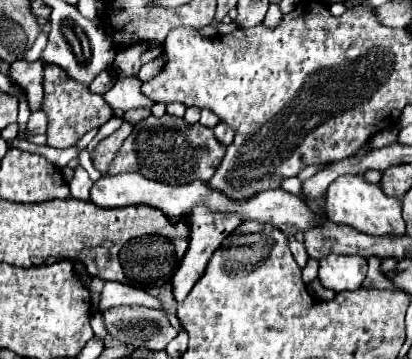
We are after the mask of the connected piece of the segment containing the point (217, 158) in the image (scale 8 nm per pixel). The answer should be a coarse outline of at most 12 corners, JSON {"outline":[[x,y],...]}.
{"outline":[[173,115],[137,123],[109,175],[207,183],[225,155],[213,129]]}

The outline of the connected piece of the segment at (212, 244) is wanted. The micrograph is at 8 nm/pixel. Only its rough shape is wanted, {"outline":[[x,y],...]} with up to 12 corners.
{"outline":[[205,205],[189,215],[191,243],[171,279],[181,303],[211,255],[245,219],[211,213]]}

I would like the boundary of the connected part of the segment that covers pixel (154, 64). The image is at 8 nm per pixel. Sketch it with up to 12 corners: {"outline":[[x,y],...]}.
{"outline":[[163,55],[149,61],[137,73],[139,81],[147,81],[159,71]]}

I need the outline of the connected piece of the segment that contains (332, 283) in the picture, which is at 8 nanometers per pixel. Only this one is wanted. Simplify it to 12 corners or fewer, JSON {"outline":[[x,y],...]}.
{"outline":[[357,255],[319,259],[319,281],[333,291],[355,291],[367,275]]}

